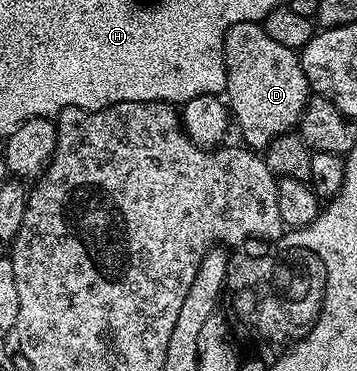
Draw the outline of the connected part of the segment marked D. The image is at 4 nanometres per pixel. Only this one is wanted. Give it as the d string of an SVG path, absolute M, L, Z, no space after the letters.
M260 22L235 24L225 34L225 67L227 84L224 97L231 111L232 121L241 129L240 141L254 152L263 152L276 138L290 133L300 123L301 113L311 97L309 81L301 67L298 51L283 48L276 40L267 36L264 25Z

